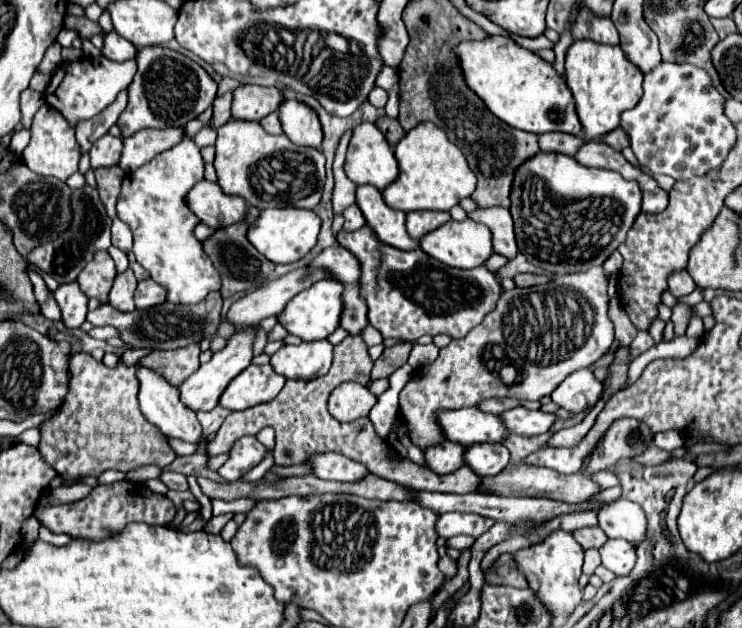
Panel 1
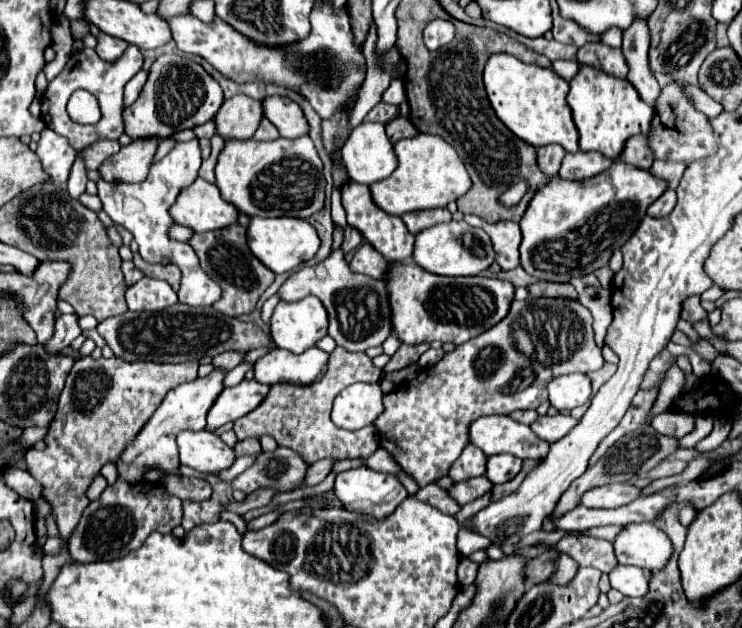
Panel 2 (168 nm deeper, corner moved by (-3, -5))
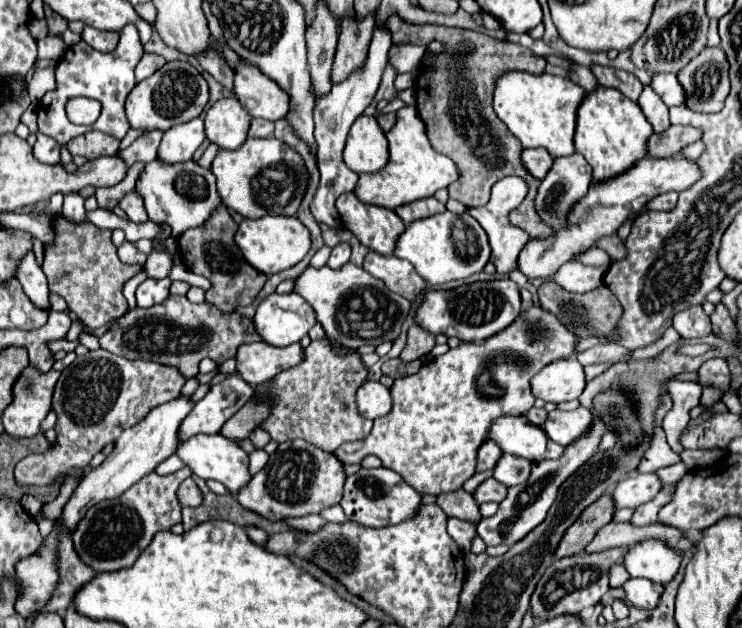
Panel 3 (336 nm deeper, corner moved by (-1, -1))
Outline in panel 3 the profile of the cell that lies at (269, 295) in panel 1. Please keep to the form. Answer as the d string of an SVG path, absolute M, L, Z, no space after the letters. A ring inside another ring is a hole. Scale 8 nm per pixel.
M351 262L339 270L329 266L307 266L307 270L295 280L295 292L315 308L317 320L325 328L325 334L347 348L359 348L365 342L377 346L381 342L395 340L401 332L403 320L411 312L409 300L391 292L379 278L373 278L369 272Z

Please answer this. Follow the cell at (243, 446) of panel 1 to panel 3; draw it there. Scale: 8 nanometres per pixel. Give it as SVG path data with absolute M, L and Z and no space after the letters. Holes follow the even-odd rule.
M289 440L279 444L279 448L269 456L269 464L251 476L249 484L245 484L245 488L241 488L235 498L243 508L253 510L267 520L279 522L287 516L319 514L323 508L339 504L343 482L343 464L331 452L323 452L305 440Z

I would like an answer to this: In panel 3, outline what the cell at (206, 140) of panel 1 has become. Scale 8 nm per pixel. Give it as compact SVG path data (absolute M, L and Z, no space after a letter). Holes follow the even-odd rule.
M163 132L143 134L143 136L139 136L129 148L121 150L119 156L125 158L129 166L131 166L133 162L137 162L137 160L141 160L141 162L153 162L153 160L157 158L157 148L159 148L161 136L163 136Z

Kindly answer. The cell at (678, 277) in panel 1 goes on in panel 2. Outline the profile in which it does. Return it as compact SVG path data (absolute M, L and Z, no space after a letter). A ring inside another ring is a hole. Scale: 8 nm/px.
M693 296L693 298L687 298L687 300L683 302L681 318L687 320L689 324L695 324L695 322L701 322L701 320L707 318L707 312L703 310L703 306L701 306L701 302L699 302L699 296L697 296L697 298L695 298L695 296Z

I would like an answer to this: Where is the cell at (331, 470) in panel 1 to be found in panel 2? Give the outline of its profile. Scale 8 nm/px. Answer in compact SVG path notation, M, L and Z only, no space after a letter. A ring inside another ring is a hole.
M363 466L363 468L355 468L355 470L347 470L347 472L337 474L337 480L335 480L335 496L341 500L343 508L347 508L351 512L359 512L359 514L367 514L367 516L373 516L377 520L383 520L409 494L407 494L405 486L399 482L397 476L375 472L375 470L367 468L367 466Z

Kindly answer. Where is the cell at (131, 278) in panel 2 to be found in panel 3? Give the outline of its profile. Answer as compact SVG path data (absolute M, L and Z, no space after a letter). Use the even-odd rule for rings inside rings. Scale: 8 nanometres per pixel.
M123 242L123 246L119 248L119 258L121 258L121 262L125 262L125 264L139 264L139 266L143 266L145 264L145 260L147 260L147 256L145 254L141 254L141 252L137 252L137 248L133 246L133 242Z

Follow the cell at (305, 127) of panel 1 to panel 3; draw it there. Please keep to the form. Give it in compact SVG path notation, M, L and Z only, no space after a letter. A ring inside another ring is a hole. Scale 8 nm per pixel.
M245 60L235 68L235 96L253 118L277 122L289 112L289 94Z

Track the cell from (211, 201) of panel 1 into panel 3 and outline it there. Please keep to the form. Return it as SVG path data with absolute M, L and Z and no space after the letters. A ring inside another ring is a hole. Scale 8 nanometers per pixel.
M153 160L145 166L139 178L141 180L137 180L135 188L145 200L149 218L167 224L175 238L179 238L189 228L205 224L213 216L213 212L223 204L215 188L215 176L211 174L211 170L201 168L195 160L183 164L161 164L159 160Z

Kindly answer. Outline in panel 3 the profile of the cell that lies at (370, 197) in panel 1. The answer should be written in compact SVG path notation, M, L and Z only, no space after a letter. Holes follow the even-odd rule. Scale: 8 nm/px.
M345 192L337 198L337 210L341 222L351 230L361 244L383 256L393 254L401 232L405 230L403 220L387 208L361 202L355 192Z

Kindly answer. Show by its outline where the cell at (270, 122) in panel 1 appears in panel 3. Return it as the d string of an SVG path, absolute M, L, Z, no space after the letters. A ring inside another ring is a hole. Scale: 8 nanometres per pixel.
M253 120L251 128L249 128L249 136L255 136L255 138L273 136L273 122L269 122L269 120Z

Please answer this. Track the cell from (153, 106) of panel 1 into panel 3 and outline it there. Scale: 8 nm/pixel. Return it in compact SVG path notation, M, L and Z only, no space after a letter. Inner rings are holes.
M167 62L153 76L139 82L127 96L125 112L131 128L135 130L169 130L199 118L209 102L209 86L205 78L189 62Z

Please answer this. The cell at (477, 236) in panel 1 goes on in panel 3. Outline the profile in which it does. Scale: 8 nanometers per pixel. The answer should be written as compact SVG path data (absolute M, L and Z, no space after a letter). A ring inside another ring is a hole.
M449 210L435 214L431 218L415 220L405 228L401 238L397 240L395 256L405 258L413 264L415 272L429 284L439 286L449 280L467 278L483 270L491 254L485 230L479 226L475 218L465 214L453 214Z

